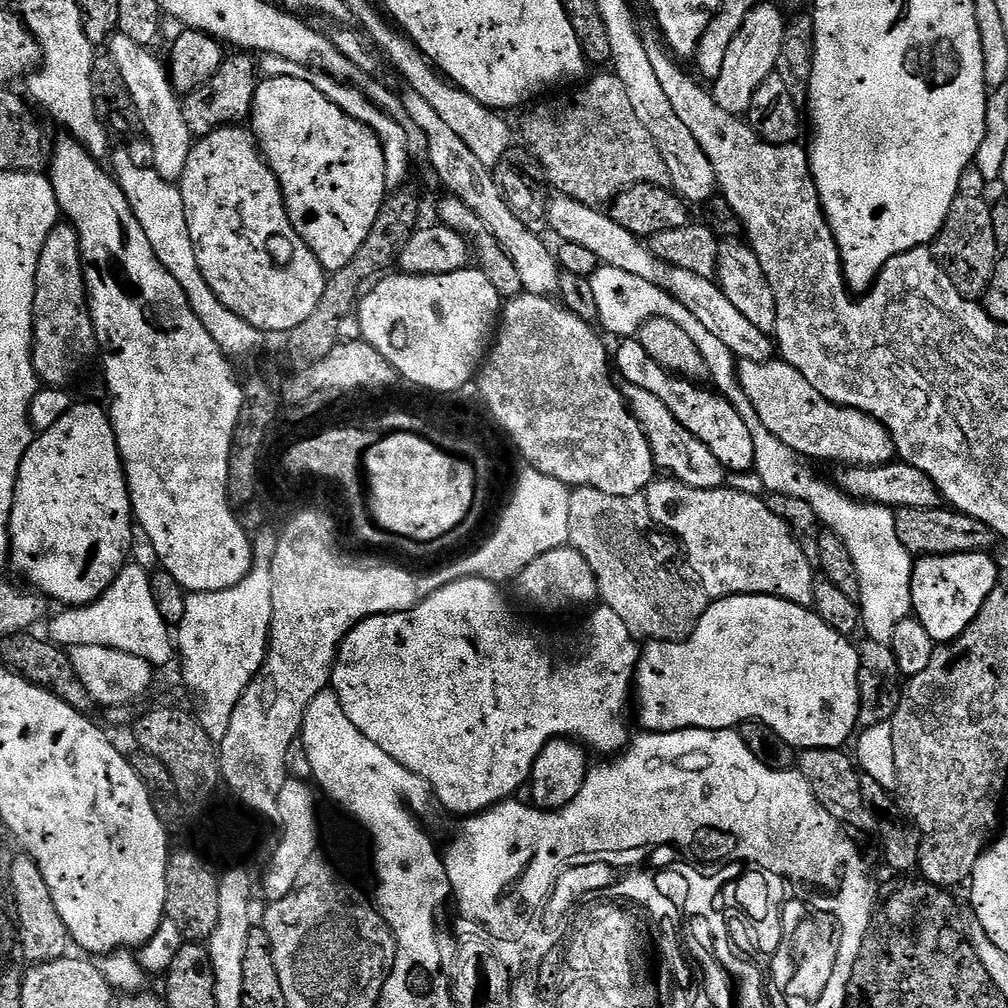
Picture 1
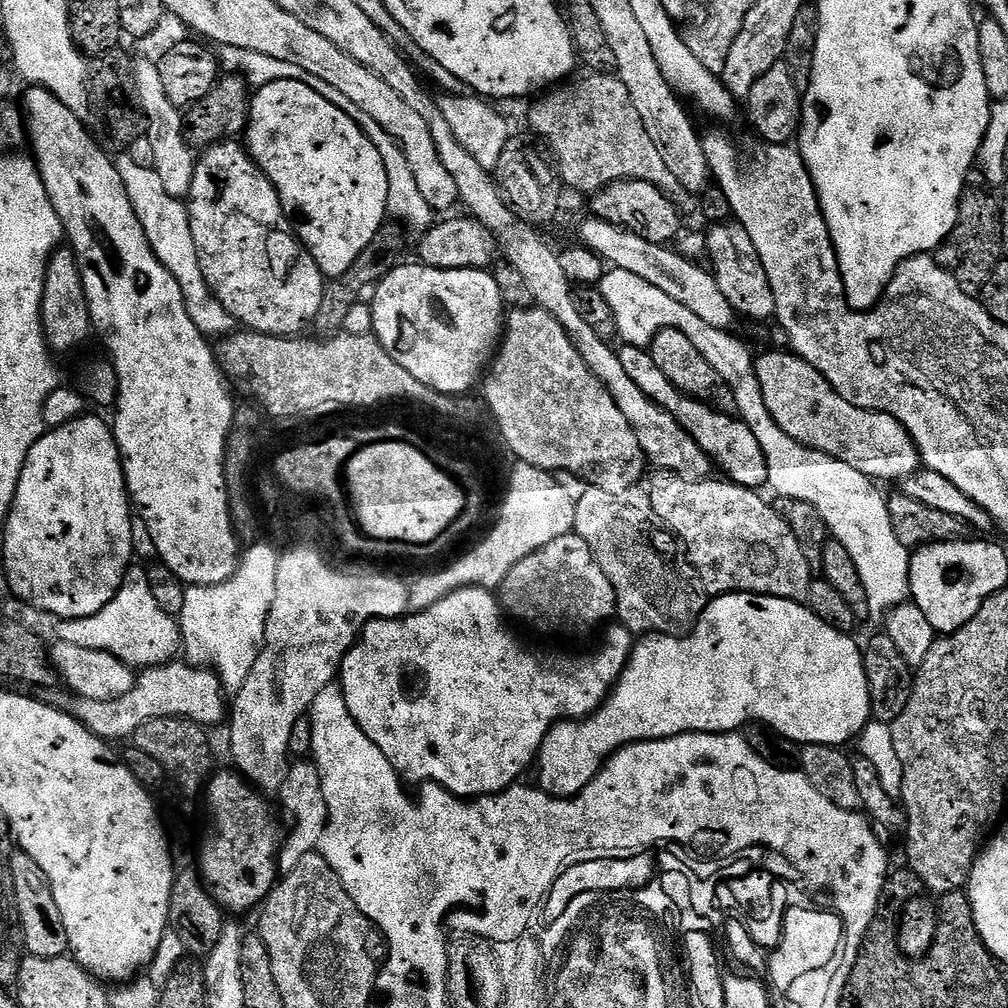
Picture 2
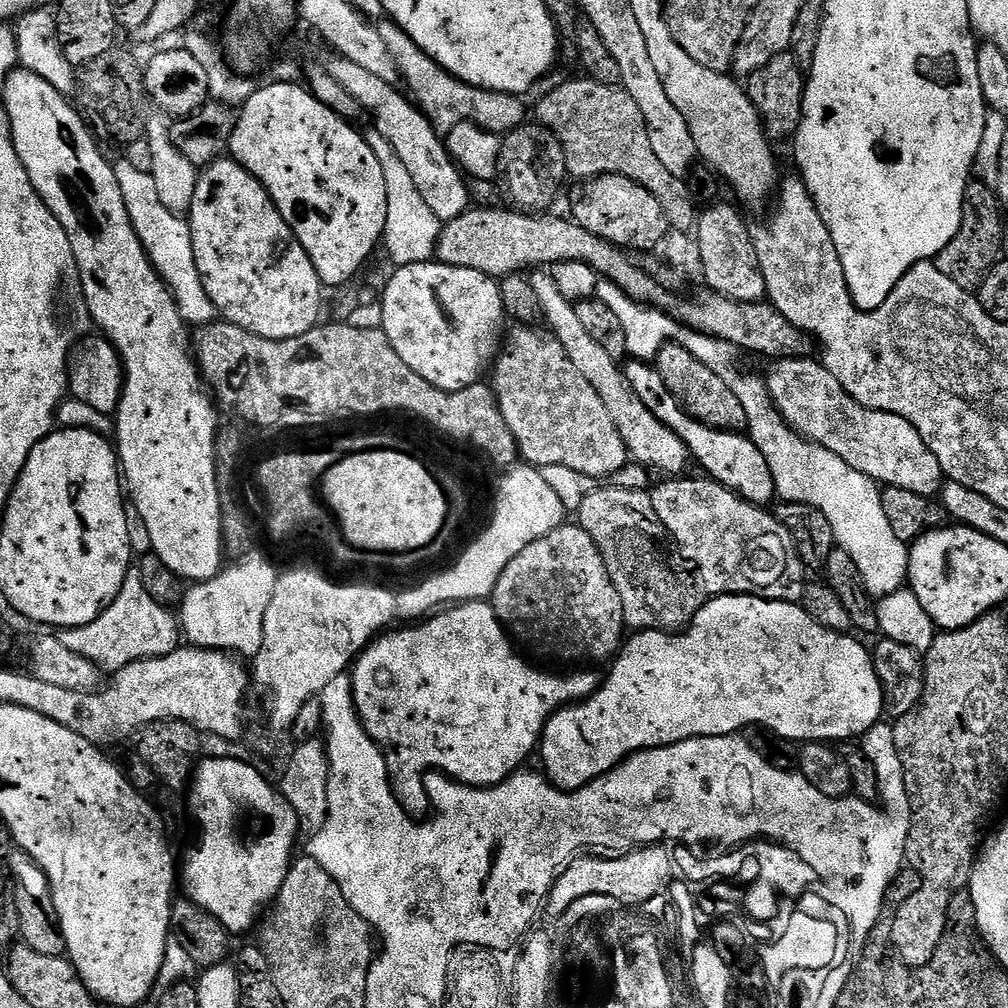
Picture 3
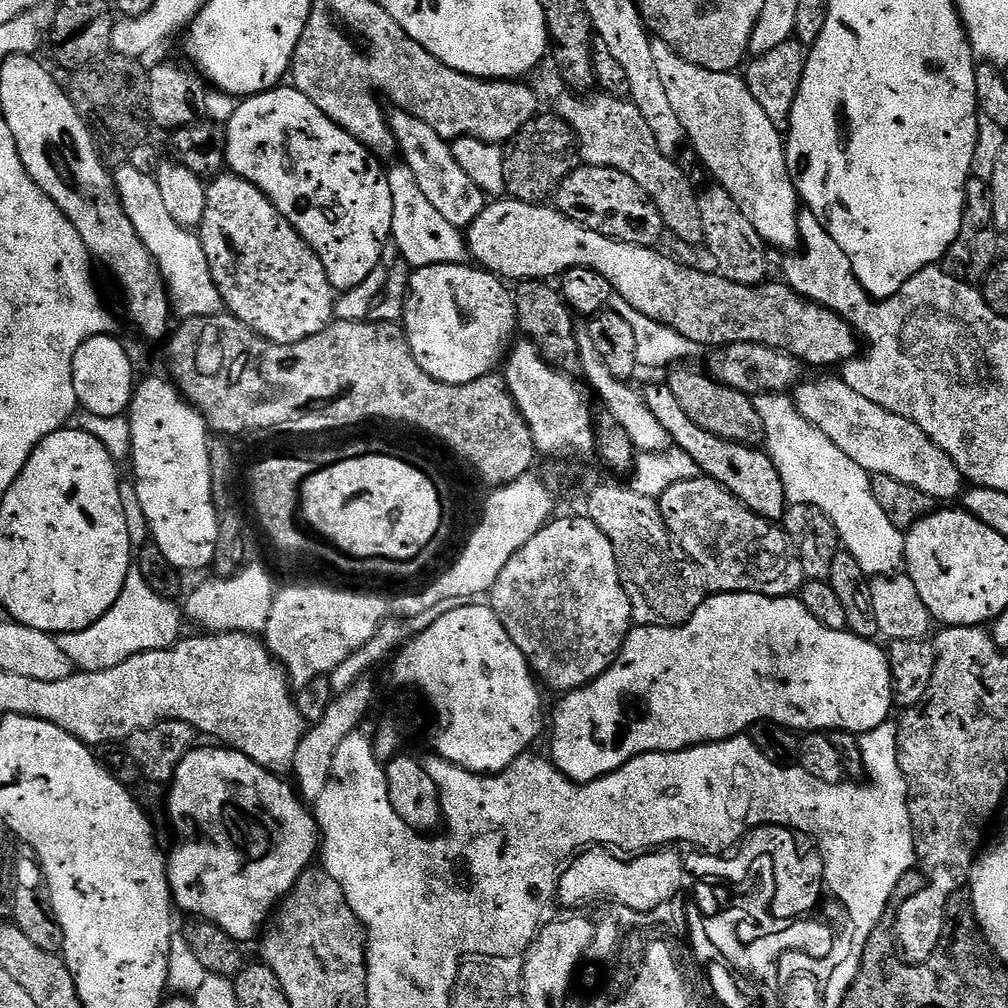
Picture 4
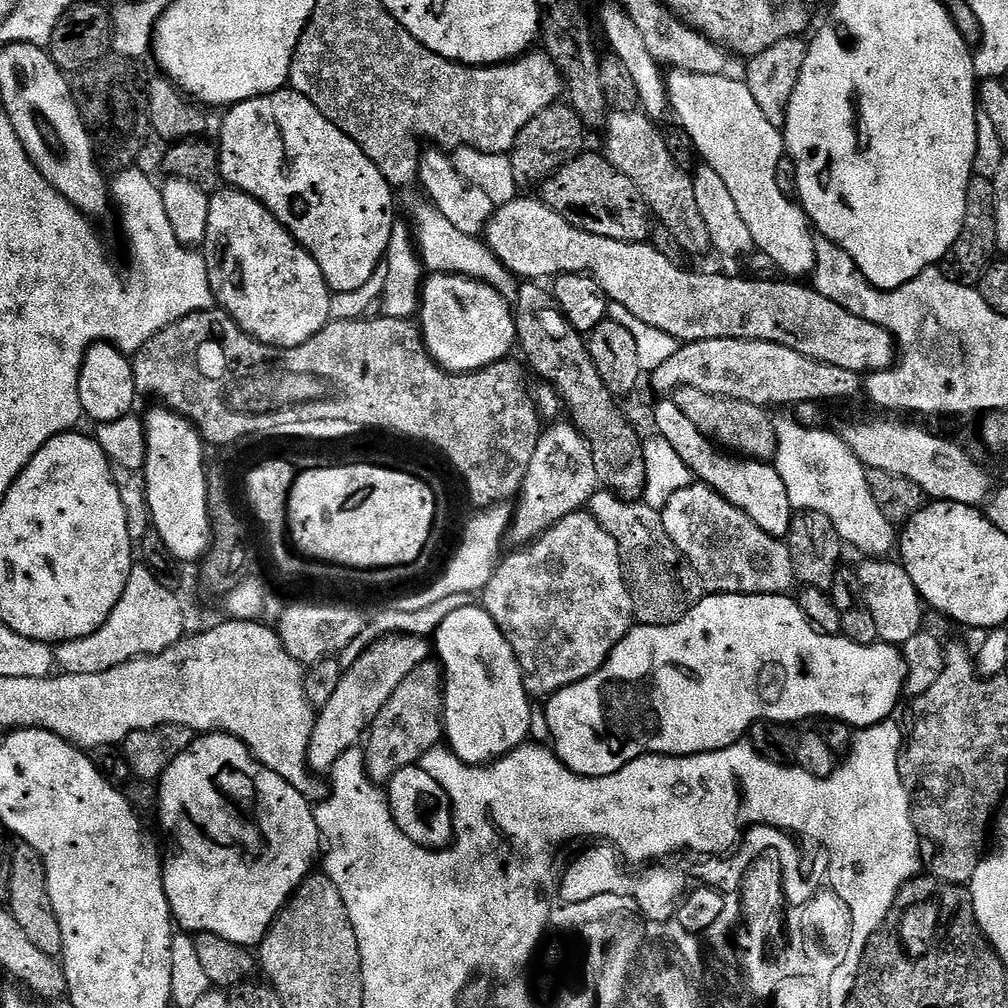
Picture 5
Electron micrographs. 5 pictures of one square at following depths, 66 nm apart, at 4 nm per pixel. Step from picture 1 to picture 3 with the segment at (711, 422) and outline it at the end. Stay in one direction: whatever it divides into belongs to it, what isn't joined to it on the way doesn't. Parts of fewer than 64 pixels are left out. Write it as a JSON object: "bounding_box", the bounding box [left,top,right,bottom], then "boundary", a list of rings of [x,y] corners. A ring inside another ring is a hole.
{"bounding_box":[623,359,777,506],"boundary":[[[629,359],[623,365],[623,370],[634,394],[642,398],[646,410],[650,410],[650,414],[654,414],[658,422],[662,422],[667,428],[674,430],[678,438],[682,438],[682,442],[688,447],[689,457],[695,463],[697,460],[708,471],[705,473],[711,479],[752,504],[768,506],[771,505],[771,500],[777,499],[774,474],[770,474],[770,466],[766,466],[766,458],[762,458],[762,450],[754,446],[749,436],[739,431],[714,429],[695,420],[680,405],[678,398],[674,398],[674,394],[666,390],[666,382],[662,382],[662,374],[658,374],[658,370],[651,363]]]}

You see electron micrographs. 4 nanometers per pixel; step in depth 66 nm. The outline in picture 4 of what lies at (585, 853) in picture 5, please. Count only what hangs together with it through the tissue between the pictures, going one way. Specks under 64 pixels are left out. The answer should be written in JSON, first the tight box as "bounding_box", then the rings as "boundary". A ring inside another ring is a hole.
{"bounding_box":[551,839,680,912],"boundary":[[[585,839],[582,842],[574,842],[574,847],[569,856],[562,862],[559,868],[559,876],[551,890],[562,890],[562,898],[554,898],[554,912],[571,912],[574,905],[586,902],[587,898],[605,895],[608,898],[616,896],[624,903],[635,905],[640,910],[648,910],[662,900],[666,900],[680,882],[680,862],[674,854],[664,854],[656,858],[644,858],[636,862],[634,866],[618,864],[616,860],[608,858],[614,850],[611,841],[592,841]]]}

